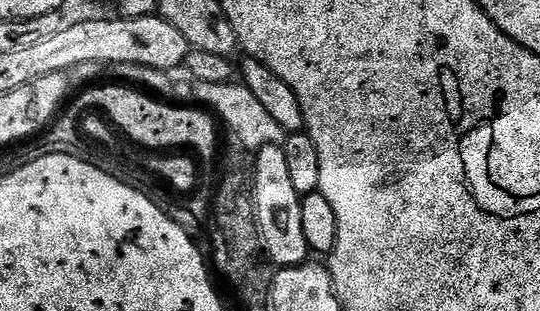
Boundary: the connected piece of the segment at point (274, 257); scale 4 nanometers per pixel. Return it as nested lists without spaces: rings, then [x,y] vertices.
[[[269,144],[259,148],[253,162],[252,195],[256,215],[260,221],[262,246],[269,263],[278,268],[291,268],[297,264],[307,263],[308,249],[301,221],[302,202],[297,190],[292,186],[292,178],[288,174],[288,161],[284,158],[282,145]]]

